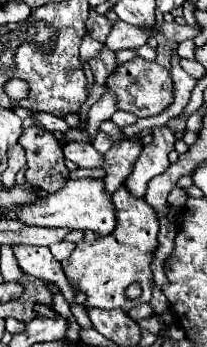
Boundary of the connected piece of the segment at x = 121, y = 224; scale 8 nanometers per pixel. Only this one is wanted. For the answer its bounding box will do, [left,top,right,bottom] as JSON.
[61,185,159,311]

